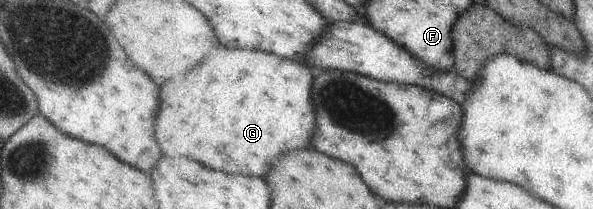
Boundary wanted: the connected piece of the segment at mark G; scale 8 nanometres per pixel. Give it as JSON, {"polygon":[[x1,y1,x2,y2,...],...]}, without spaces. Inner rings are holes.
{"polygon":[[220,47,220,51,216,55,210,55,204,63,196,65,192,69,192,73,174,79,168,79,162,87,160,87,160,109,156,115,156,141,160,145,160,151,164,155,186,155,192,159,198,159,204,165,210,165,214,169,222,169,228,173,248,173,248,175,268,175,268,171,272,169,274,161,282,155,282,153,290,153,294,149,306,147,314,135,316,129,316,109,312,105,312,85,314,85,314,71,304,62,282,57,277,53,267,52,261,49,232,49,232,47]]}

